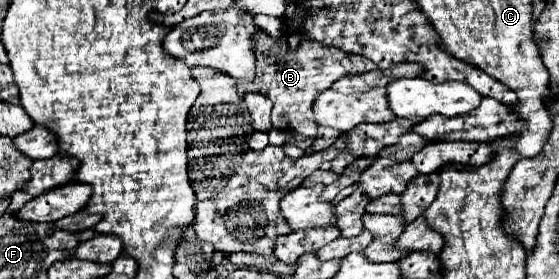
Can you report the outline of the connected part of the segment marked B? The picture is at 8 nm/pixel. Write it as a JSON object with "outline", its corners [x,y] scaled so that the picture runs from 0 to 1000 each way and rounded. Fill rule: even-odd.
{"outline":[[[474,111],[456,133],[456,190],[463,204],[463,240],[460,240],[460,276],[453,297],[428,297],[428,333],[467,333],[478,341],[492,384],[488,384],[488,455],[538,477],[564,491],[567,484],[567,434],[560,412],[560,369],[571,333],[589,319],[603,283],[617,269],[646,269],[671,254],[674,233],[660,219],[649,197],[631,197],[617,190],[603,168],[585,168],[567,147],[538,140],[535,125],[510,125],[499,147],[488,147]]]}

